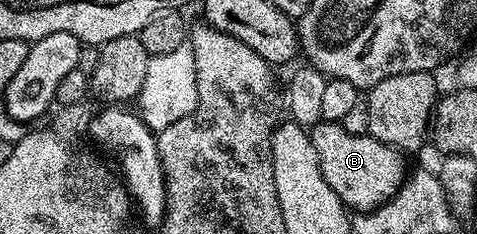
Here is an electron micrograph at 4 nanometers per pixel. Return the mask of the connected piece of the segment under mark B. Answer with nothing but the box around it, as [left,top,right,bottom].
[308,121,406,211]

